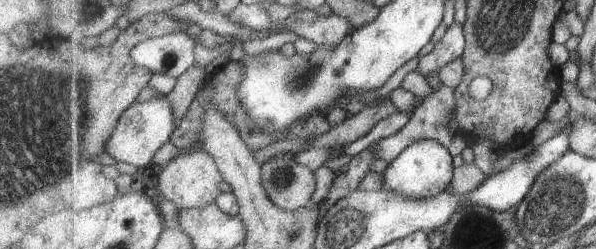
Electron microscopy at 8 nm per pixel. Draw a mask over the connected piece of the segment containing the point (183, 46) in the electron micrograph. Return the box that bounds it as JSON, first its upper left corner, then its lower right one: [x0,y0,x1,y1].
[131,31,196,81]

